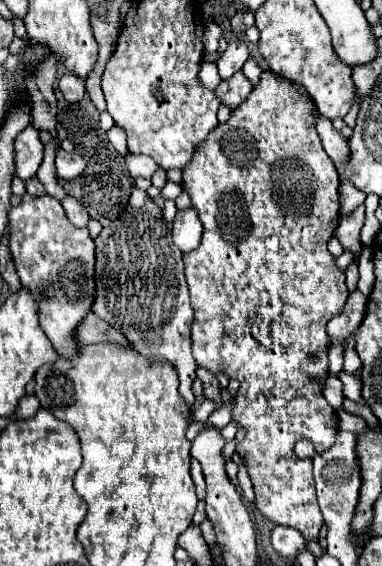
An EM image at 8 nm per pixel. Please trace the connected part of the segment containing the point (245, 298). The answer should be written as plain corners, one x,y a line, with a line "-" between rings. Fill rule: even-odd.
263,71
261,81
255,85
251,95
239,109
235,109
229,117
227,123
217,125
205,139
203,145
199,145
199,151
195,153
193,161
183,169
183,187
191,195
191,203
199,211
199,219
203,223
203,235
199,249
185,253
183,263
185,263
185,277
189,283
191,291
191,303
195,309
195,321
191,327
191,341
193,341
193,355
197,359
197,365
207,369
209,373
225,373
229,379
237,379
241,383
233,405
231,421
237,423
239,429
245,429
245,439
237,445
235,453
239,453
245,461
247,473
253,481
253,491
255,491
255,507
271,519
275,525
287,525
297,531
307,541
317,541
319,529
323,525
323,515
317,505
317,495
315,495
315,481
311,473
311,459
299,459
293,451
295,443
299,439
309,439
315,447
317,453
327,451
335,443
339,419
335,409
325,401
323,397
323,381
329,375
329,335
327,335
327,321
335,315
341,313
349,291
345,285
345,273
335,265
335,257
327,251
327,241
333,235
333,231
339,225
339,175
333,169
331,159
323,153
321,139
315,131
315,117
317,109
315,103
311,101
307,89
303,89
299,83
291,83
285,77
273,73
273,71

